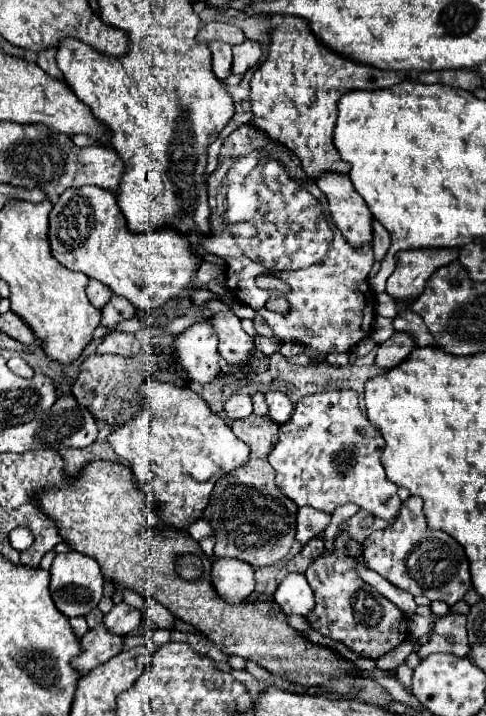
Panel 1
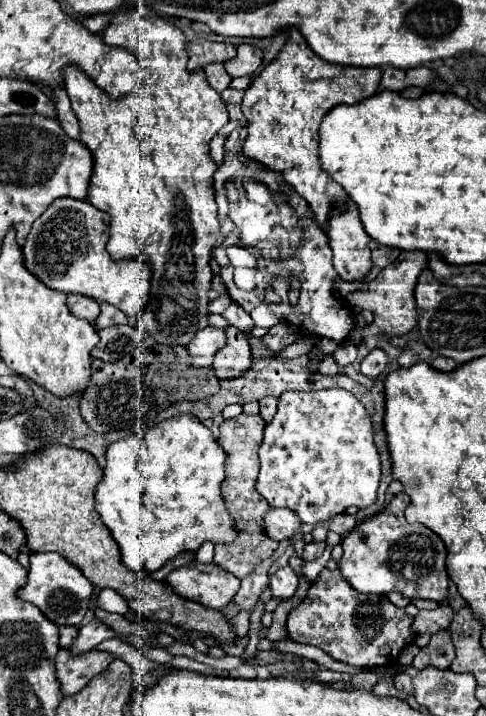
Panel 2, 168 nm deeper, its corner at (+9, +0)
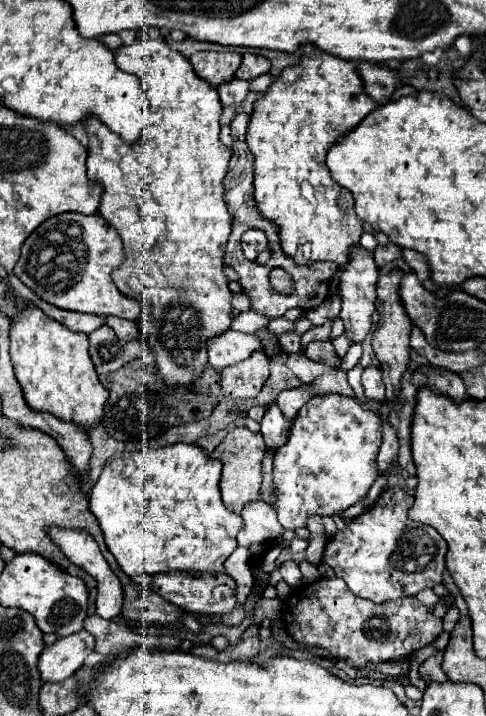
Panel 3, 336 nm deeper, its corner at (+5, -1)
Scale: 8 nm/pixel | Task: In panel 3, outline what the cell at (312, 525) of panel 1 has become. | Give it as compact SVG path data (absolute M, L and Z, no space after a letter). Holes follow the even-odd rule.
M262 500L248 502L240 516L244 520L244 526L238 532L238 544L244 548L248 548L250 544L268 542L276 536L282 536L284 532L276 518L276 510Z

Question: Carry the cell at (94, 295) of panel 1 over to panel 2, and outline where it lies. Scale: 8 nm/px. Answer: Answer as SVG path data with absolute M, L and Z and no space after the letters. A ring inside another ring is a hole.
M80 293L68 295L68 307L72 309L72 313L74 313L76 317L84 317L84 319L88 319L88 321L94 321L94 319L98 317L98 313L100 313L98 301L92 299L92 297L84 297L84 295L80 295Z

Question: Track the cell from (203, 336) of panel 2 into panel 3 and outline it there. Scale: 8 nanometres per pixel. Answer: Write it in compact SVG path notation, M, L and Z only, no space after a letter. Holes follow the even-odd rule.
M226 330L224 334L220 334L220 338L212 338L208 346L208 360L210 366L220 372L246 360L256 350L262 350L262 342L254 334Z

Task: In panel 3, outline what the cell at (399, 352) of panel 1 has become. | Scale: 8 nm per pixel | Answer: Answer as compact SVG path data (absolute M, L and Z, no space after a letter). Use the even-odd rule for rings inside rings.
M368 366L362 374L362 388L364 388L364 396L376 402L386 402L386 394L384 394L384 382L382 382L382 374L378 366Z

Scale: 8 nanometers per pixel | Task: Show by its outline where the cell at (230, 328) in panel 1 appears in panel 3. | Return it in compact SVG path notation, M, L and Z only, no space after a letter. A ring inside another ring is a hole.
M258 350L256 354L252 354L252 358L236 366L228 366L228 370L220 372L220 378L222 378L220 384L222 384L224 396L242 398L242 400L256 398L268 374L270 374L270 360L262 350Z

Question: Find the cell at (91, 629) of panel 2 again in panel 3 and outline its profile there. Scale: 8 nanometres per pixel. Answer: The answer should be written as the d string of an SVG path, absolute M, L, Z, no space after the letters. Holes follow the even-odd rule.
M80 630L68 638L58 638L40 654L38 672L42 682L62 682L84 666L86 656L94 650L94 636Z

